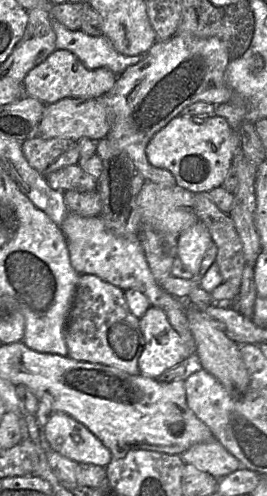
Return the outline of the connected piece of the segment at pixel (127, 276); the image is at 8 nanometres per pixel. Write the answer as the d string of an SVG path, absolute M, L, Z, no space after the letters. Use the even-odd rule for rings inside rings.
M69 212L68 215L66 216L66 218L64 219L64 221L62 222L61 226L60 226L64 236L65 236L65 241L67 244L67 248L68 248L68 252L69 252L69 256L70 256L70 262L72 267L74 268L74 270L79 274L92 274L92 275L96 275L97 277L99 277L100 279L111 283L119 288L121 288L123 291L127 290L127 289L136 289L139 290L140 292L142 292L150 301L152 306L156 306L156 307L160 307L160 308L164 308L166 307L166 305L181 305L181 304L185 304L186 310L188 309L192 309L193 306L192 305L188 305L186 303L181 303L181 300L179 300L178 298L175 298L173 295L169 294L168 292L166 292L165 290L162 289L162 287L159 285L159 283L156 282L156 280L153 277L152 271L149 267L148 261L146 256L144 255L144 249L142 247L141 241L139 239L139 236L135 236L135 237L128 237L128 238L123 238L123 237L119 237L116 236L114 234L112 234L111 232L108 231L108 229L105 227L102 219L99 216L93 216L93 217L83 217L80 216L78 214Z

